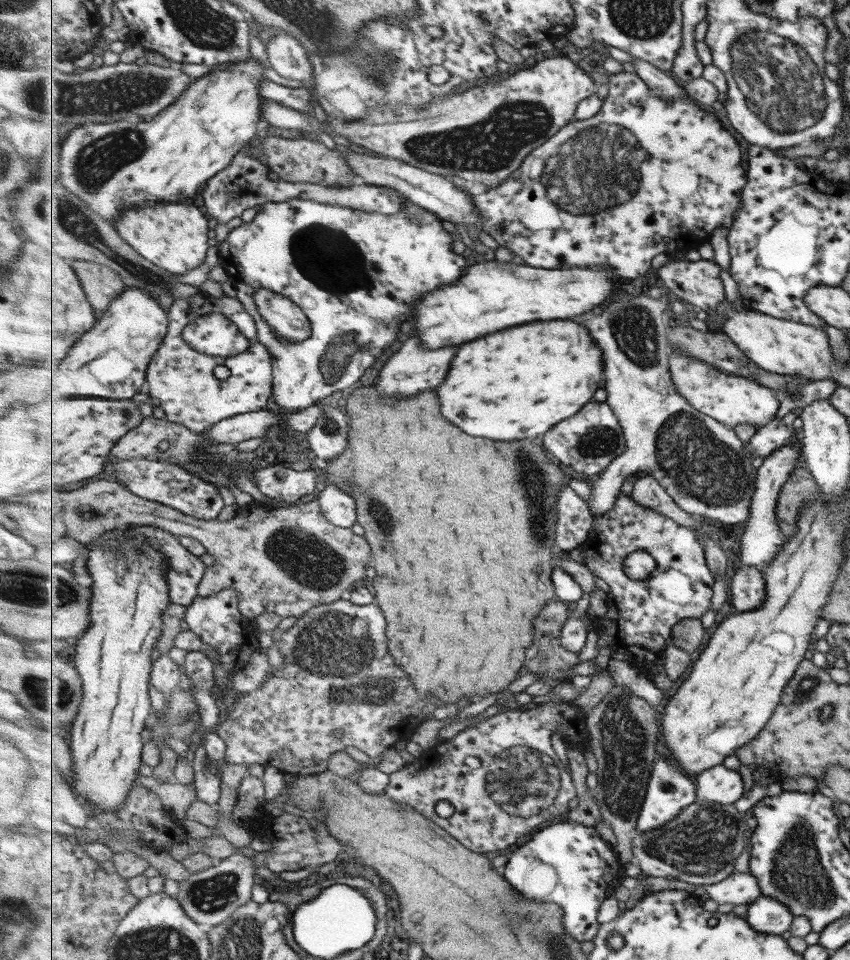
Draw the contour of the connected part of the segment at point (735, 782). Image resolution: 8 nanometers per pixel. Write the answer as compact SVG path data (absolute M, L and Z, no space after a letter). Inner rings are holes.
M723 764L706 770L696 780L699 788L698 804L736 804L745 795L742 774Z

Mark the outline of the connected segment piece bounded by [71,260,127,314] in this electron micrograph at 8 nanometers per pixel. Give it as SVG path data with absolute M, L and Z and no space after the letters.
M73 260L71 263L84 284L92 306L102 314L122 296L127 288L120 272L116 272L106 264L98 264L90 260Z

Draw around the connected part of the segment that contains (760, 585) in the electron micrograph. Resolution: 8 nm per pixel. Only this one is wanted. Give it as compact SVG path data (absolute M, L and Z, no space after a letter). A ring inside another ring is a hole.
M742 566L732 584L732 605L739 612L758 610L768 601L769 583L758 566Z

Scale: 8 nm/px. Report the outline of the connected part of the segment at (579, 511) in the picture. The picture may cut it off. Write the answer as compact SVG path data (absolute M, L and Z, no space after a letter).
M564 485L558 497L557 544L563 551L580 549L589 541L595 528L595 517L589 502L572 488Z

